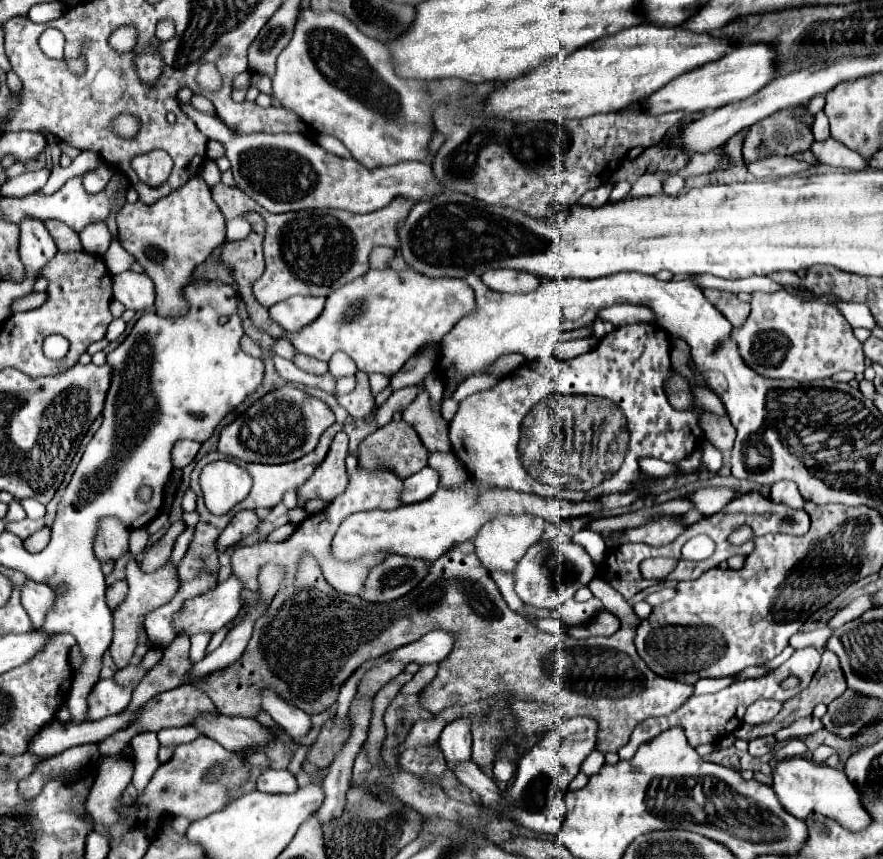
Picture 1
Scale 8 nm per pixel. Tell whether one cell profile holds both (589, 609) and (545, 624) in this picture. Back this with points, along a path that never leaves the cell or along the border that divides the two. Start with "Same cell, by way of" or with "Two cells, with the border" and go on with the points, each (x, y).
Two cells, with the border (533, 619), (554, 617), (555, 619), (558, 619), (559, 621), (565, 623), (565, 625), (571, 627)

